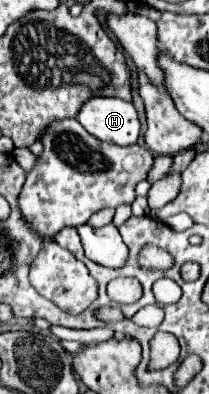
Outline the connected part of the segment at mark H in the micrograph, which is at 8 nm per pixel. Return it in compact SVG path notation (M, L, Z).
M93 98L87 100L77 120L99 140L129 146L137 144L141 124L131 102L121 98Z

